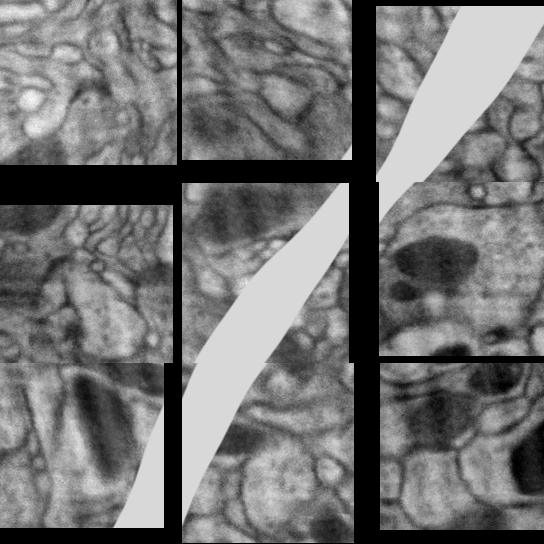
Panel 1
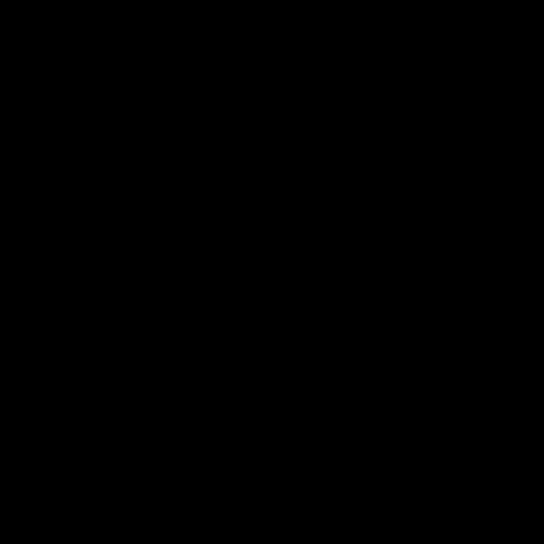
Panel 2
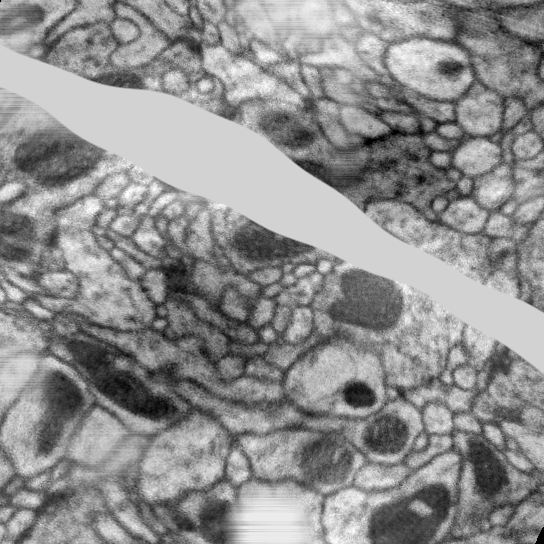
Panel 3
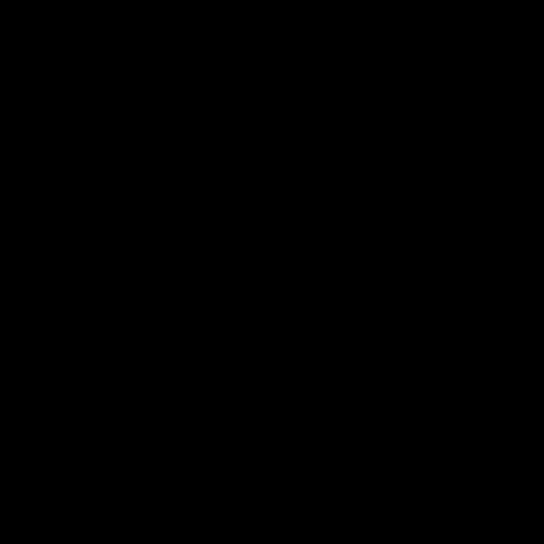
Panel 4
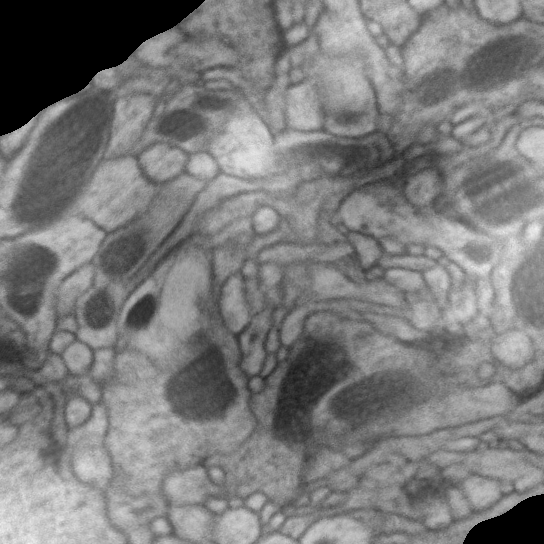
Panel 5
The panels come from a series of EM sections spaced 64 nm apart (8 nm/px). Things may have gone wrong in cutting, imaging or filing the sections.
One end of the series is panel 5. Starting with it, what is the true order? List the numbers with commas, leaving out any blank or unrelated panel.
5, 3, 1

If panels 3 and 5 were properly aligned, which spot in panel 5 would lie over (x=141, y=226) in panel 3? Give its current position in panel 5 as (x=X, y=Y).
(x=426, y=288)

